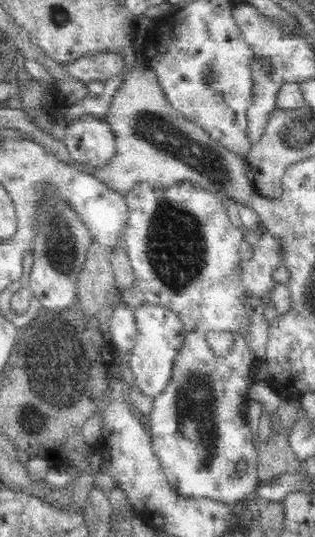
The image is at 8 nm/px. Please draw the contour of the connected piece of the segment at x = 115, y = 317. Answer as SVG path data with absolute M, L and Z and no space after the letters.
M127 304L119 307L110 318L112 343L123 354L129 356L136 341L135 321Z

